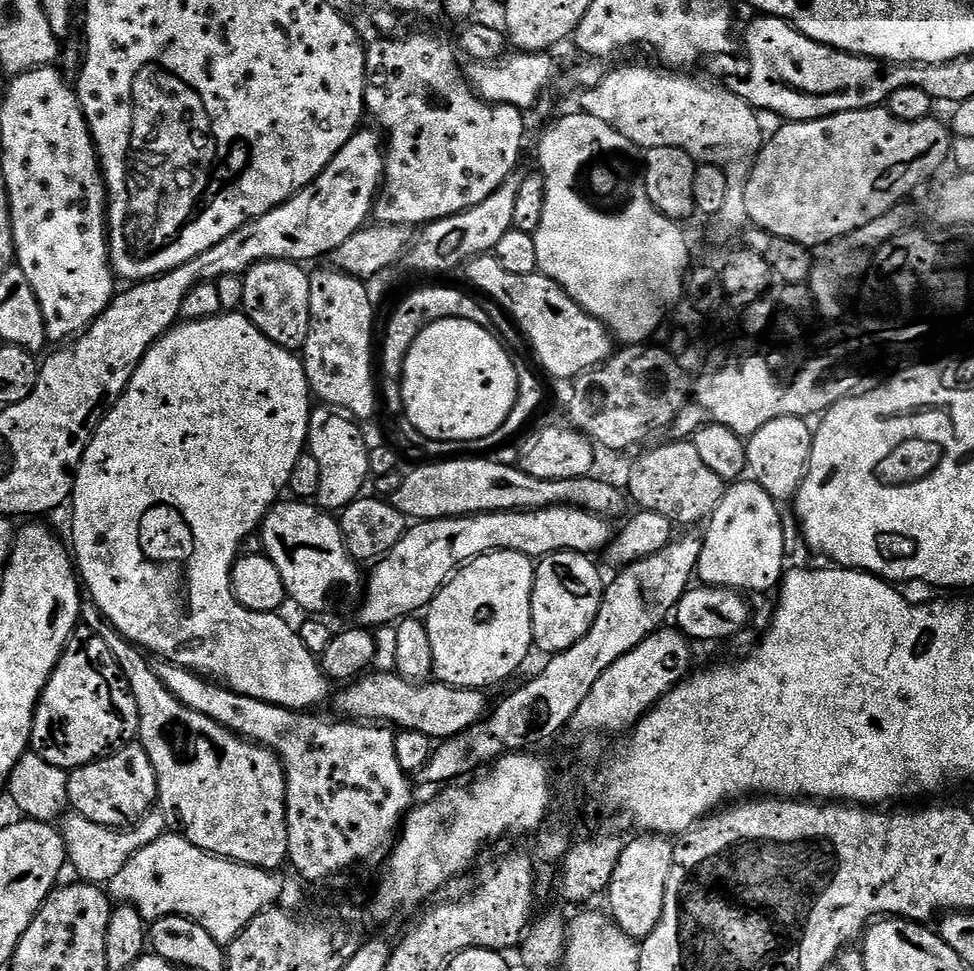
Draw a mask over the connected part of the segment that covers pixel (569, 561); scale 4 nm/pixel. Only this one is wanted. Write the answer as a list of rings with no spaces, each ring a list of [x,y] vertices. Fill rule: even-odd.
[[[552,552],[549,556],[539,557],[532,577],[532,642],[537,649],[555,654],[565,652],[574,642],[578,642],[590,630],[598,618],[606,580],[600,577],[591,555],[582,552]]]

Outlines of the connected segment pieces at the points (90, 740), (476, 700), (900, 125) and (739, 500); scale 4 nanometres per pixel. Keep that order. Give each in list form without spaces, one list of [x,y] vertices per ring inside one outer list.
[[[83,626],[68,641],[64,656],[58,662],[46,690],[41,694],[32,723],[31,751],[58,768],[71,770],[83,764],[92,764],[137,739],[140,715],[128,679],[122,674],[110,646],[98,634]]]
[[[395,671],[365,674],[349,683],[336,696],[336,708],[341,717],[357,722],[383,722],[400,730],[418,730],[443,742],[480,723],[489,711],[490,703],[478,688],[451,688],[439,682],[413,683]]]
[[[881,106],[858,110],[857,112],[839,112],[821,120],[797,120],[781,123],[779,125],[781,128],[773,136],[771,133],[767,137],[766,143],[761,148],[760,155],[757,156],[756,164],[752,167],[752,173],[750,173],[746,182],[746,210],[748,211],[749,221],[755,227],[766,230],[770,234],[778,234],[778,238],[786,238],[790,242],[805,244],[806,247],[816,250],[825,244],[832,243],[833,240],[858,230],[862,226],[866,226],[870,222],[874,222],[874,218],[882,218],[901,202],[904,202],[900,200],[906,199],[927,176],[934,175],[944,163],[946,165],[949,163],[953,137],[950,135],[949,125],[945,121],[943,124],[942,121],[936,119],[929,118],[918,122],[906,122],[905,120],[899,120],[893,112],[888,111],[887,107]]]
[[[751,478],[732,482],[725,487],[720,509],[712,515],[707,525],[704,549],[700,555],[698,576],[705,585],[714,588],[734,588],[745,594],[751,592],[768,592],[781,583],[785,575],[784,568],[784,524],[780,521],[777,501],[772,499],[762,486],[758,486]]]

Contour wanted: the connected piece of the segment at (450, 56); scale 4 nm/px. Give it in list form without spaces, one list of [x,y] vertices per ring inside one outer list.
[[[416,32],[405,40],[392,40],[396,38],[378,38],[373,44],[367,45],[364,57],[366,58],[366,76],[364,78],[364,106],[369,117],[373,116],[386,137],[386,155],[384,157],[384,183],[380,195],[376,198],[374,216],[381,224],[407,224],[409,226],[423,226],[434,220],[441,220],[447,216],[458,214],[462,210],[470,210],[478,206],[478,202],[486,202],[490,194],[506,182],[512,172],[517,171],[520,160],[520,151],[524,148],[524,116],[525,113],[514,107],[513,104],[492,104],[480,99],[476,95],[469,77],[460,69],[456,61],[457,49],[447,44],[440,36],[427,36],[424,32]]]

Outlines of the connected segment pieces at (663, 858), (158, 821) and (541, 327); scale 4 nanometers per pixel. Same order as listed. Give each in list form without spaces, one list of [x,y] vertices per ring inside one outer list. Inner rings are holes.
[[[640,834],[637,840],[631,841],[629,839],[625,843],[622,854],[618,858],[618,866],[614,866],[614,874],[610,878],[606,889],[609,908],[607,908],[607,911],[631,940],[637,942],[645,940],[654,930],[654,926],[658,926],[658,922],[662,918],[662,906],[666,898],[666,882],[670,878],[670,870],[674,864],[673,847],[673,841],[667,836]]]
[[[153,810],[137,825],[127,829],[112,829],[86,818],[84,815],[69,813],[61,823],[61,836],[64,838],[65,851],[75,870],[87,883],[108,884],[122,867],[128,864],[133,854],[154,842],[169,829],[164,813]]]
[[[495,255],[475,256],[466,265],[468,280],[476,288],[481,288],[490,299],[496,304],[501,304],[510,315],[516,319],[518,327],[524,331],[526,339],[532,343],[532,348],[536,351],[536,356],[540,359],[540,364],[552,376],[557,376],[560,380],[571,381],[589,368],[597,368],[603,364],[614,351],[614,337],[598,318],[591,316],[585,308],[578,306],[562,286],[555,284],[550,277],[539,274],[510,274],[510,270],[502,270],[502,262],[496,260]]]

